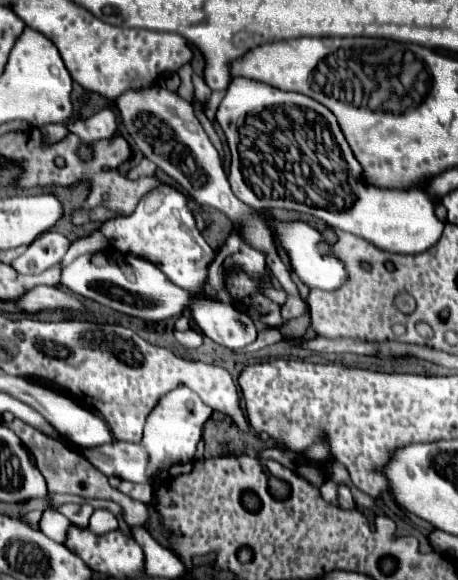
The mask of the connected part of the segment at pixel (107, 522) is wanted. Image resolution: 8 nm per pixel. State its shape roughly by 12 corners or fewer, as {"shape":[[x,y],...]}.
{"shape":[[109,510],[93,512],[89,528],[103,536],[117,528],[117,518]]}

